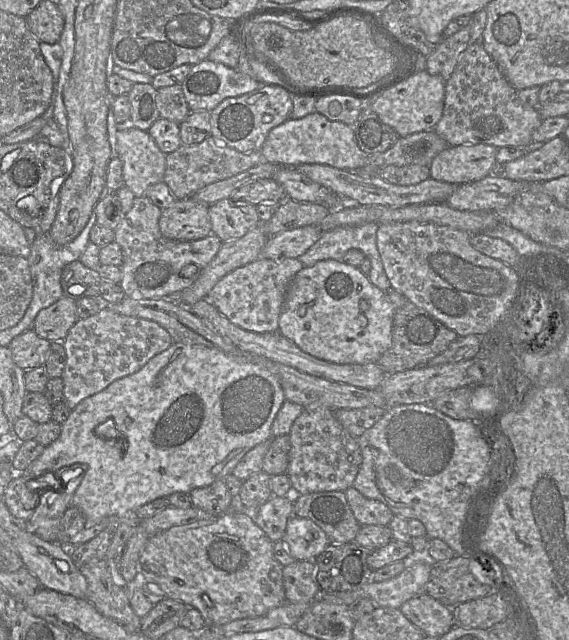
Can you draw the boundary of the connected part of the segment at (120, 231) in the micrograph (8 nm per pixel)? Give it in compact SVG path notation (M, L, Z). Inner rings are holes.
M135 197L132 208L114 230L115 241L123 252L120 286L127 297L133 299L159 299L175 296L189 288L198 279L202 271L217 255L223 241L211 234L193 241L179 241L166 238L160 231L159 219L162 209L147 197ZM189 264L197 266L197 272L191 277L181 277L181 269Z

